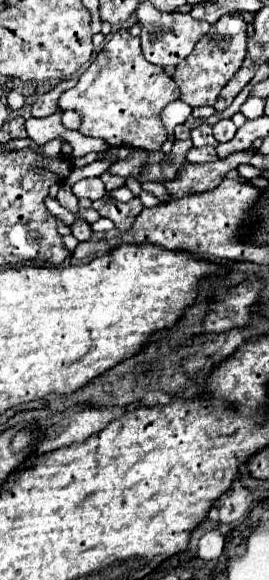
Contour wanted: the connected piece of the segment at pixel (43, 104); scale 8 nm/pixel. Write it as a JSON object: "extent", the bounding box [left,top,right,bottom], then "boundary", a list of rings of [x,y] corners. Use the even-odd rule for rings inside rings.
{"extent":[33,79,73,117],"boundary":[[[63,79],[59,85],[55,85],[51,91],[43,93],[37,103],[33,103],[33,117],[49,117],[57,111],[57,99],[63,89],[69,89],[73,85],[71,79]]]}

